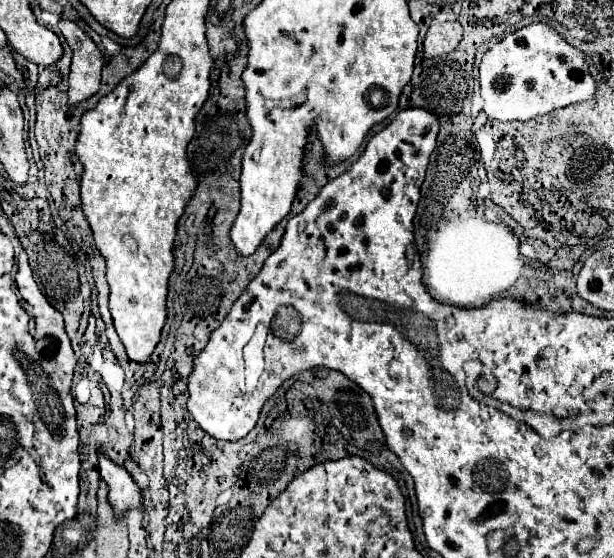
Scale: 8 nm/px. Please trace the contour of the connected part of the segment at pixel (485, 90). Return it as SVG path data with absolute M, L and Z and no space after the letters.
M541 23L523 27L491 47L479 65L479 85L483 111L489 119L499 121L529 121L553 109L597 99L595 81L587 71L583 53Z

